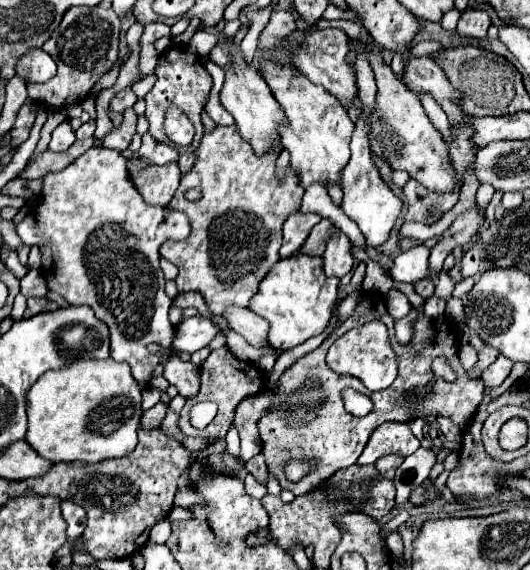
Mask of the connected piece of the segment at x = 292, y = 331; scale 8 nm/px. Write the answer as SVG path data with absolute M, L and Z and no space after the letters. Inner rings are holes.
M292 254L268 272L248 308L270 322L270 346L288 350L326 330L338 300L338 288L340 280L324 274L322 258Z

